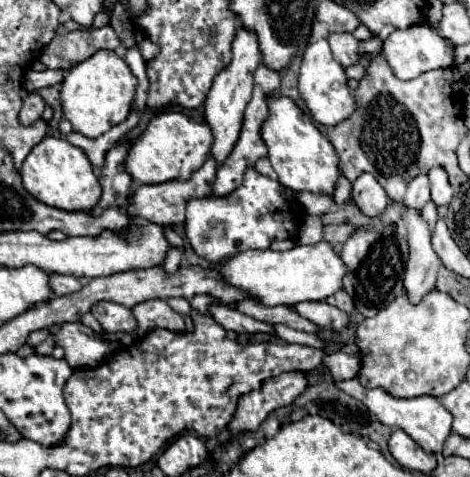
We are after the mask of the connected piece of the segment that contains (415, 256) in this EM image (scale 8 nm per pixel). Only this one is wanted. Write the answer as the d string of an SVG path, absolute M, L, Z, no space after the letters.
M405 208L403 222L409 234L409 264L403 284L407 296L411 296L411 302L417 304L423 298L423 292L435 288L441 260L431 246L431 232L427 222L421 218L421 212L415 208Z

